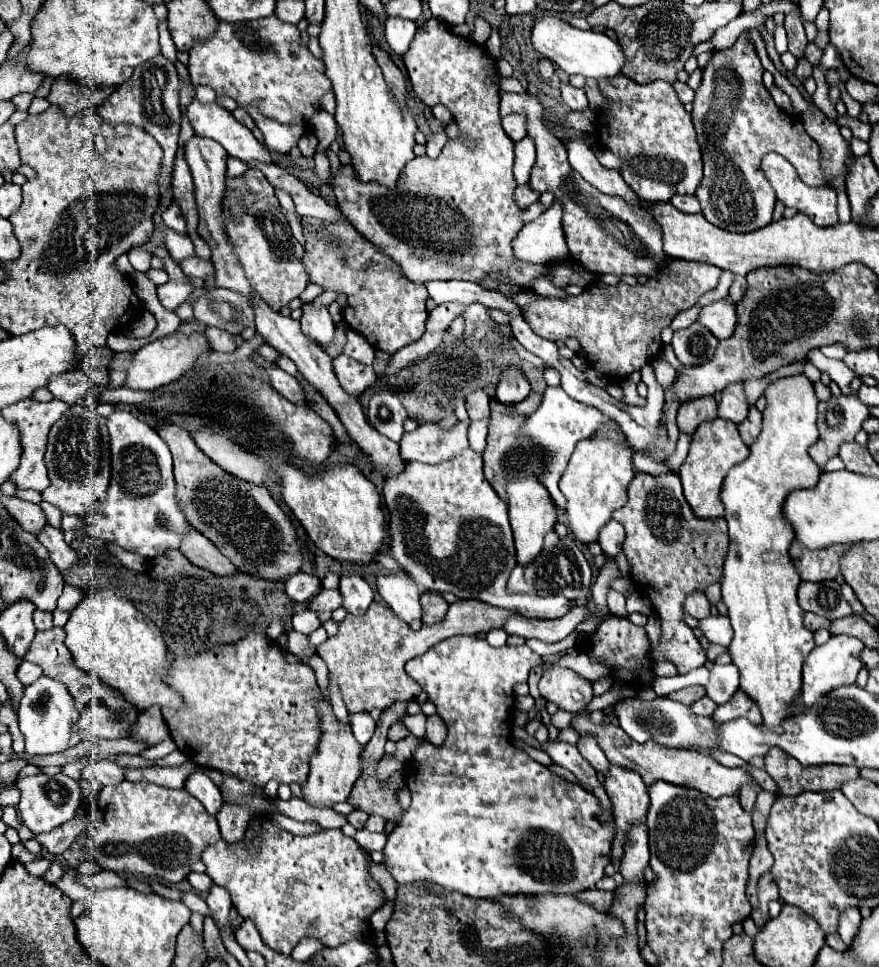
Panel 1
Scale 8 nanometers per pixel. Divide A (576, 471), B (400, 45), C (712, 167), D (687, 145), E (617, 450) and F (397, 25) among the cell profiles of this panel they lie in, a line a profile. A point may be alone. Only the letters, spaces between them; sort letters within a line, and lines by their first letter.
A E
B F
C
D

